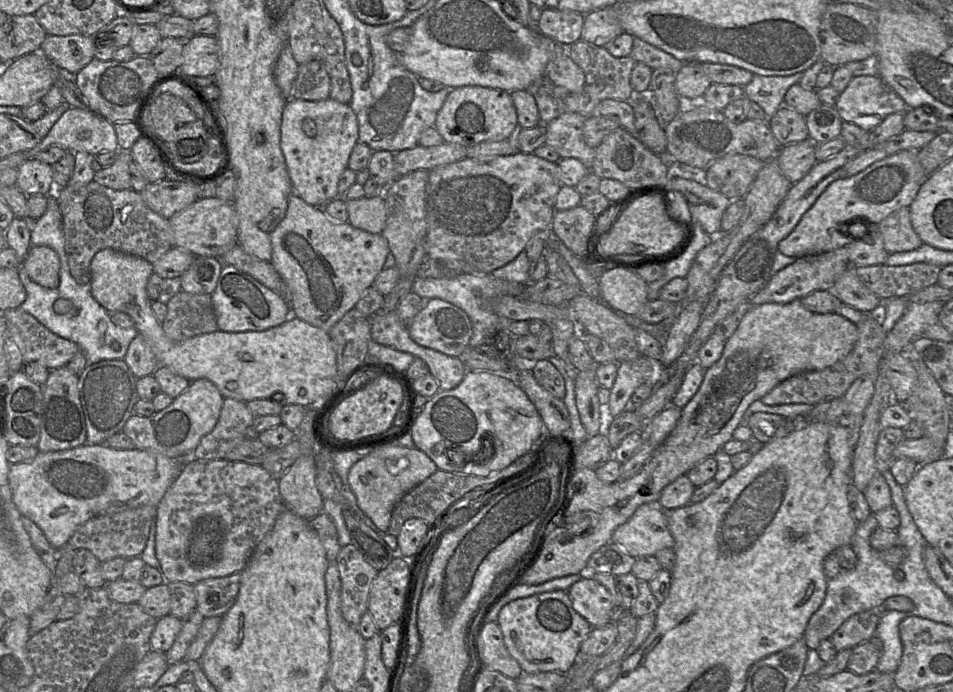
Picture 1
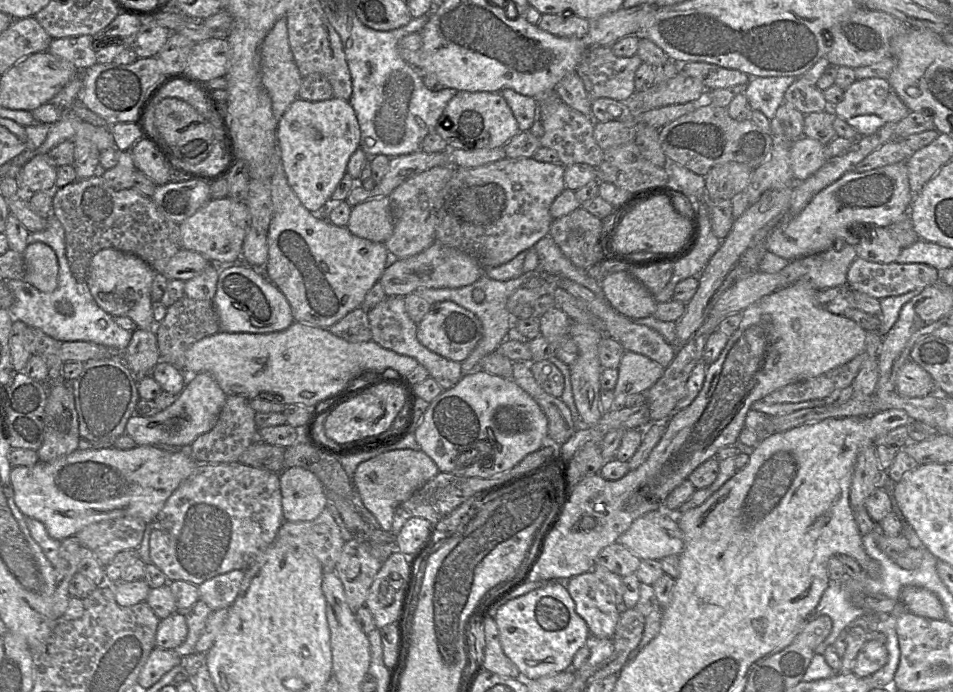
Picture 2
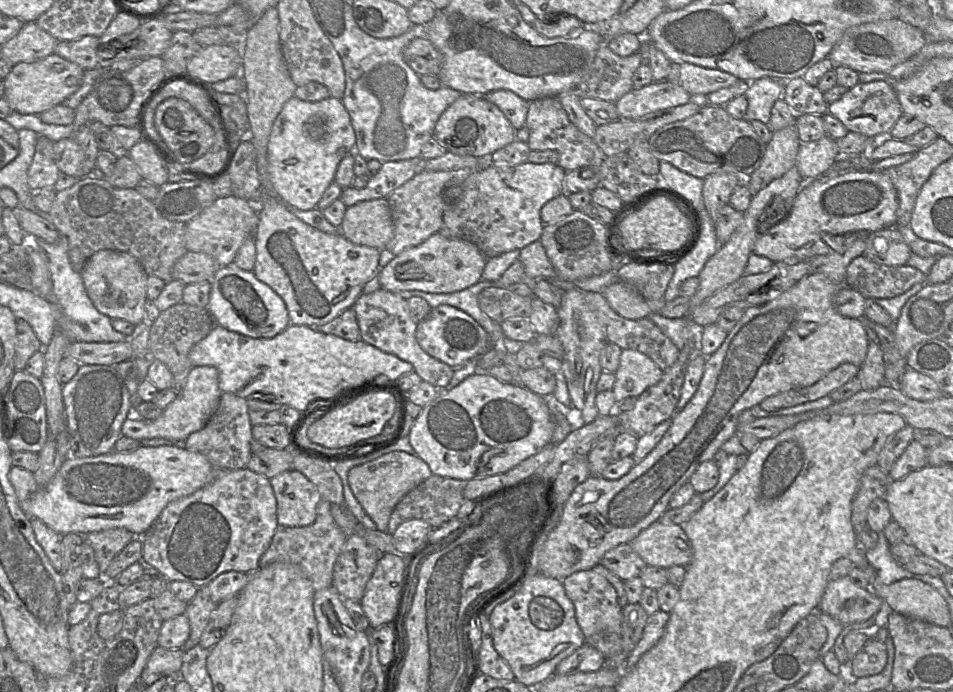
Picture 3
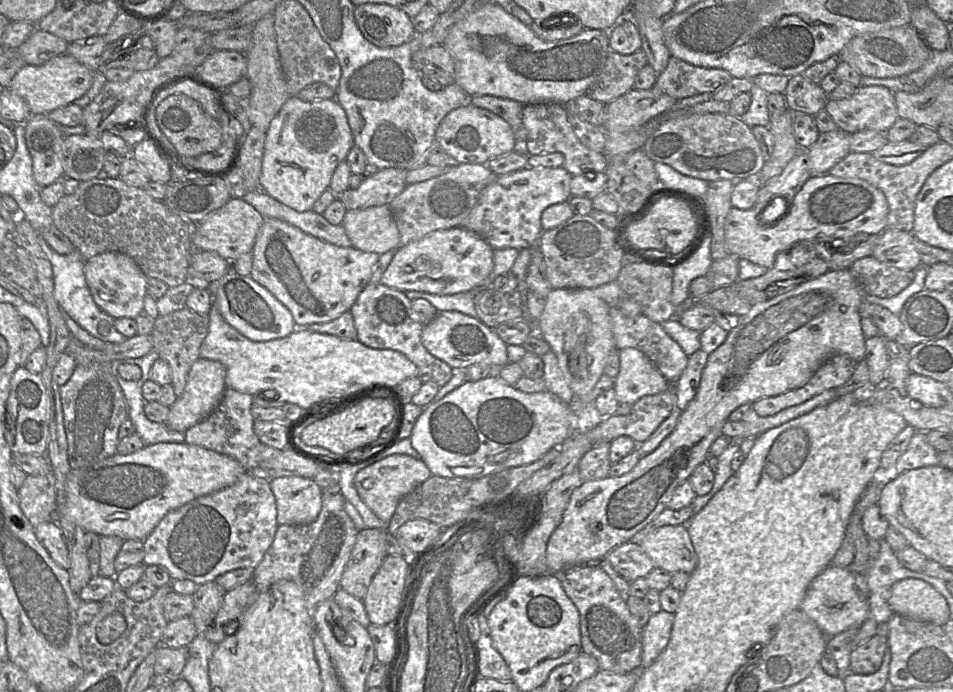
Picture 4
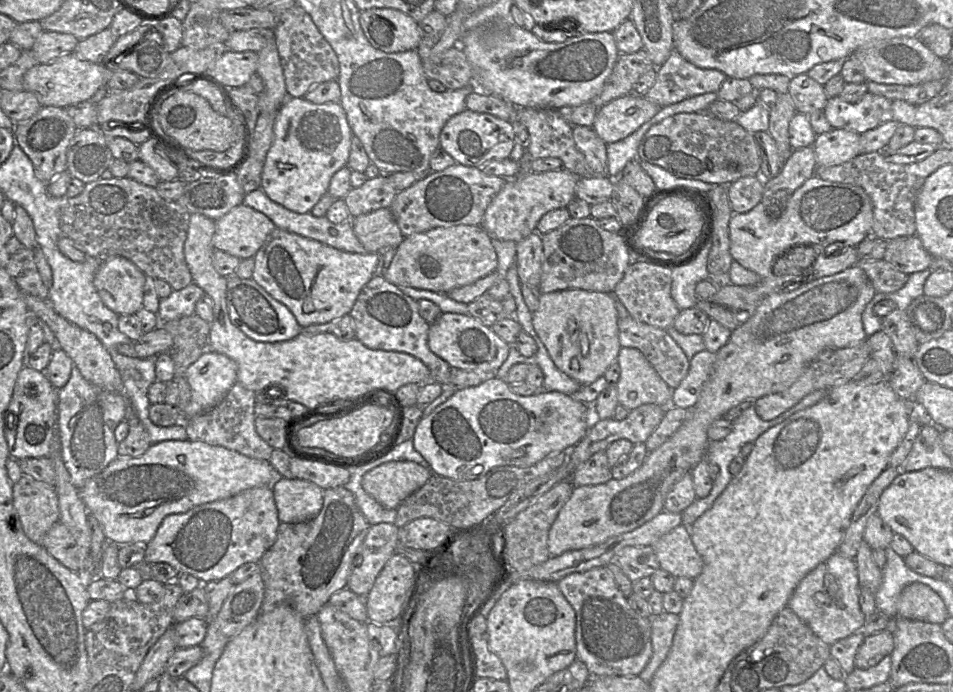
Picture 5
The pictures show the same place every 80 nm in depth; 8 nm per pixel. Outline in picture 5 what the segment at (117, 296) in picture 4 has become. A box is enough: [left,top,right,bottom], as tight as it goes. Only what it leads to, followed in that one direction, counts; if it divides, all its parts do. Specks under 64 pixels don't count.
[94,256,146,315]

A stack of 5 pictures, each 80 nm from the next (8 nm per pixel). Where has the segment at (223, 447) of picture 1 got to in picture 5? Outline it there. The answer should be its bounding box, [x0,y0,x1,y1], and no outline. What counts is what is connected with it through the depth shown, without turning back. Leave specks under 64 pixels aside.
[184,382,274,461]

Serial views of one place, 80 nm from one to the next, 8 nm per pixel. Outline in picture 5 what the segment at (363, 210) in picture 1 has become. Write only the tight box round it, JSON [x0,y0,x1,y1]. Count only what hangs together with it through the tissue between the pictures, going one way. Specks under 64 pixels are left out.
[350,208,404,253]

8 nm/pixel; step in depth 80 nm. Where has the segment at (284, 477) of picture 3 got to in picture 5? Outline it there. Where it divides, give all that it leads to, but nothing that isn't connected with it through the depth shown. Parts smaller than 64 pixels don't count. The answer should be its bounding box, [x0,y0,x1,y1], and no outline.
[271,476,323,523]

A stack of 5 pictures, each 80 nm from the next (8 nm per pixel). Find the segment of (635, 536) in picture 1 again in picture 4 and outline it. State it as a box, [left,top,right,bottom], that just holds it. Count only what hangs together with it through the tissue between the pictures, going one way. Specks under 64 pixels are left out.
[640,524,698,574]

